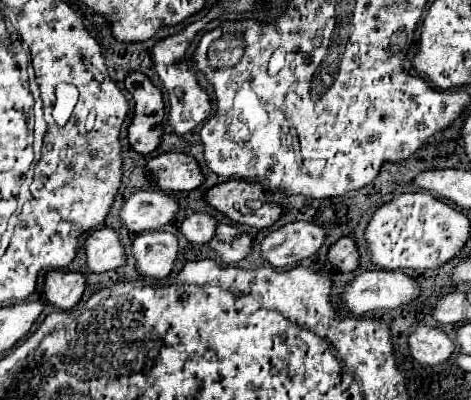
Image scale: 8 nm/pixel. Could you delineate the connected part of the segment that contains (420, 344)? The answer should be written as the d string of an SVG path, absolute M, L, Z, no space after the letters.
M417 325L409 335L409 351L417 363L433 367L455 353L455 343L437 327Z

